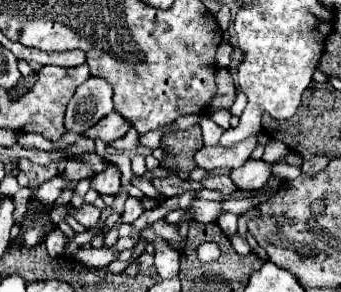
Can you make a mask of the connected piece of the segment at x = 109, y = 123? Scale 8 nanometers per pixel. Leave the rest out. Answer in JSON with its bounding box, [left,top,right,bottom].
[83,112,131,144]

